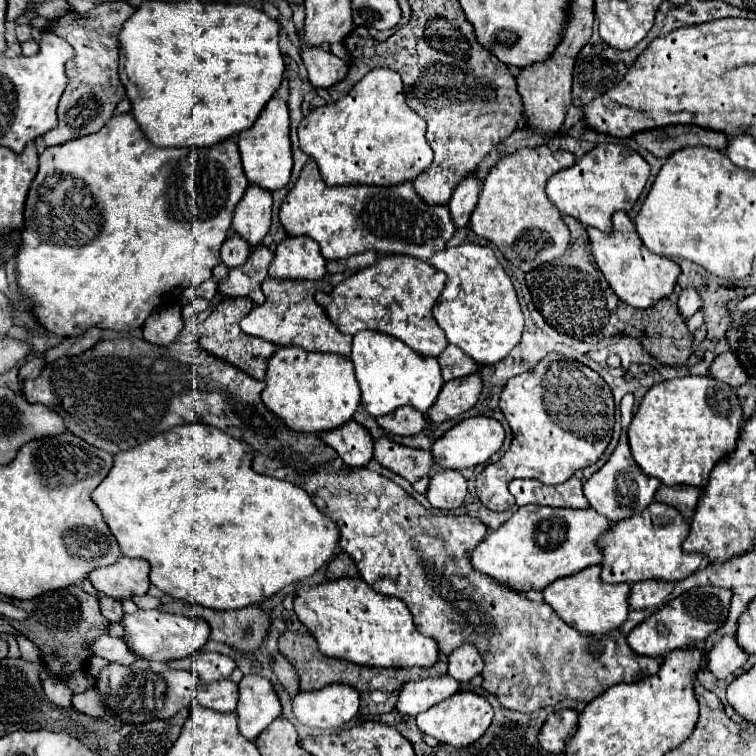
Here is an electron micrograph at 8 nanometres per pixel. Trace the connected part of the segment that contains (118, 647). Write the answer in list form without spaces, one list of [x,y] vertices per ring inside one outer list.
[[[102,635],[98,637],[98,641],[94,641],[96,645],[90,647],[92,655],[104,657],[110,663],[122,663],[122,665],[132,665],[138,657],[134,657],[134,653],[130,653],[128,645],[124,643],[124,639],[114,639],[110,635]]]

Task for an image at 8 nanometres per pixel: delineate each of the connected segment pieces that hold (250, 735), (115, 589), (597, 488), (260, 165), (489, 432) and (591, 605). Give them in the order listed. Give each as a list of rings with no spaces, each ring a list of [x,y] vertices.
[[[244,675],[238,683],[240,701],[236,707],[240,733],[246,739],[256,739],[274,717],[282,713],[274,685],[262,675]]]
[[[120,557],[114,565],[94,569],[88,579],[98,589],[98,593],[110,595],[114,599],[130,599],[134,595],[144,595],[150,587],[150,563],[146,559]]]
[[[622,411],[622,435],[612,457],[584,483],[584,495],[590,501],[590,507],[602,513],[604,517],[608,517],[610,521],[622,521],[622,519],[642,513],[642,509],[646,509],[652,503],[654,493],[660,487],[660,481],[646,475],[634,461],[628,447],[628,437],[626,437],[628,425],[630,423],[626,423],[626,411]]]
[[[272,97],[264,111],[260,113],[258,121],[238,135],[238,149],[244,163],[244,173],[250,183],[262,185],[262,189],[282,189],[290,181],[292,171],[292,151],[290,151],[290,119],[288,119],[288,105],[284,99]]]
[[[470,417],[460,423],[456,423],[450,431],[446,431],[440,439],[434,441],[432,445],[432,457],[436,465],[442,469],[466,469],[466,467],[476,467],[478,463],[486,463],[504,443],[504,427],[490,417]]]
[[[600,565],[586,567],[582,573],[574,573],[574,577],[562,577],[562,581],[554,581],[544,589],[544,599],[548,605],[568,623],[570,627],[578,629],[580,633],[610,633],[612,629],[622,627],[628,617],[628,593],[630,585],[610,585],[600,579]]]

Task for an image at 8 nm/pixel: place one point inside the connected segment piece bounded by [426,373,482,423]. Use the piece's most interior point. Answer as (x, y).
(456, 397)

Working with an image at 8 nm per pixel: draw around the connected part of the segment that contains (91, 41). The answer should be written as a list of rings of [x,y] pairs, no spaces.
[[[102,1],[96,9],[88,11],[88,13],[76,13],[76,11],[68,11],[66,15],[62,15],[60,19],[52,21],[48,25],[48,29],[52,33],[56,33],[58,37],[66,39],[72,47],[74,47],[74,59],[70,59],[66,63],[66,73],[68,73],[68,87],[58,103],[58,127],[50,129],[48,133],[42,135],[42,141],[44,141],[44,147],[54,147],[54,145],[62,145],[62,143],[68,143],[72,139],[78,139],[78,137],[86,137],[86,135],[92,135],[96,131],[100,131],[108,121],[110,117],[114,115],[114,109],[116,105],[124,99],[124,89],[122,89],[122,83],[118,81],[118,33],[124,25],[124,21],[134,13],[134,5],[126,3],[126,1]]]

